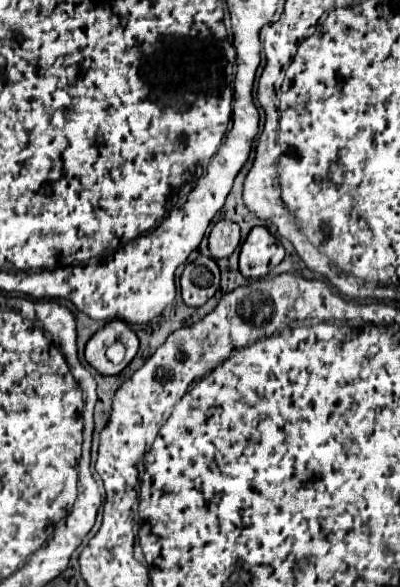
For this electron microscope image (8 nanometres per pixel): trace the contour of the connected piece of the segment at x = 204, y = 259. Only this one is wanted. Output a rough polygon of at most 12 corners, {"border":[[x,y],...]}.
{"border":[[199,256],[181,274],[187,306],[203,306],[219,288],[219,268]]}

